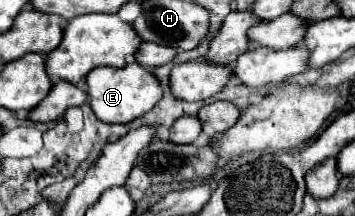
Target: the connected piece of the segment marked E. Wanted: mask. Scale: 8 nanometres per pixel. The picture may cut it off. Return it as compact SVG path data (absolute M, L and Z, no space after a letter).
M138 62L128 64L124 68L98 66L86 76L86 84L88 84L88 104L92 106L98 120L108 124L128 124L134 118L150 112L162 98L160 80Z

